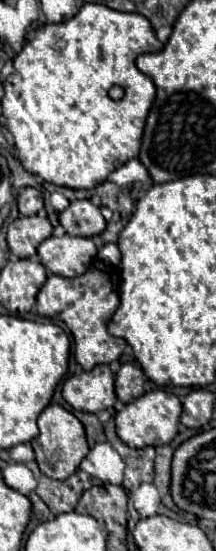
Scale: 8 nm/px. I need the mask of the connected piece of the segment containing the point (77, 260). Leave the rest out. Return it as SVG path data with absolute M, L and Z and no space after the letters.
M48 237L40 243L38 255L50 273L60 277L76 277L82 275L96 257L96 245L86 237Z

